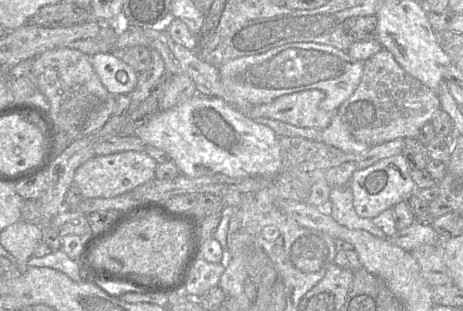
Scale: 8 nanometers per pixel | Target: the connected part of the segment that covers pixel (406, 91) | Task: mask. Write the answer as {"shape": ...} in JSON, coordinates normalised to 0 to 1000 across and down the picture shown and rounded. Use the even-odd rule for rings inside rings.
{"shape":[[[832,154],[786,196],[775,273],[726,363],[758,434],[799,473],[855,447],[898,444],[907,415],[950,354],[940,296],[879,235]]]}

